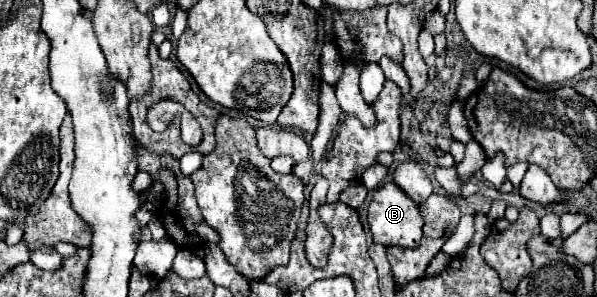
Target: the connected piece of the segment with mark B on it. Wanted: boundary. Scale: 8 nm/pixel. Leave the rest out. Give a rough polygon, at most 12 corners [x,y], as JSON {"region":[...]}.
{"region":[[394,182],[374,192],[374,242],[414,248],[424,226],[418,206]]}

